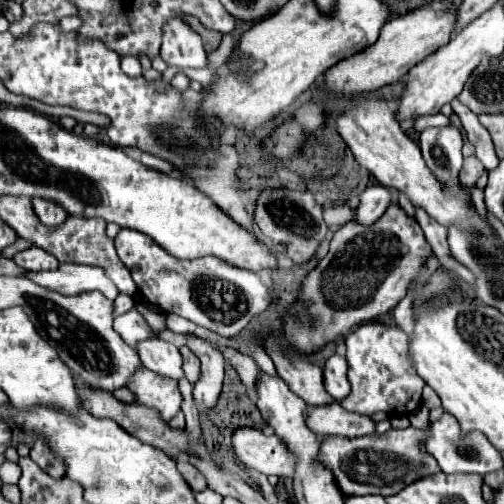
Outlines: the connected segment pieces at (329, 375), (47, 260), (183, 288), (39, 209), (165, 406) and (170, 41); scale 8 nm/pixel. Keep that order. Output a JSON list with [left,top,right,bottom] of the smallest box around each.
[[324,353,350,399],[14,247,58,271],[116,229,272,337],[32,199,68,227],[128,367,182,421],[160,21,206,71]]

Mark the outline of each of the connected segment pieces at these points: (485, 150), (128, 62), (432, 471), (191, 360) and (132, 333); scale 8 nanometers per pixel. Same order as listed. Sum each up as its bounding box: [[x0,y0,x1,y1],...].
[[450,99,500,171],[122,57,142,77],[320,427,440,495],[180,347,200,383],[114,309,152,347]]

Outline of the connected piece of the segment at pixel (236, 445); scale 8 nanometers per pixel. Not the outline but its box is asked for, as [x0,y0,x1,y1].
[232,427,296,477]

